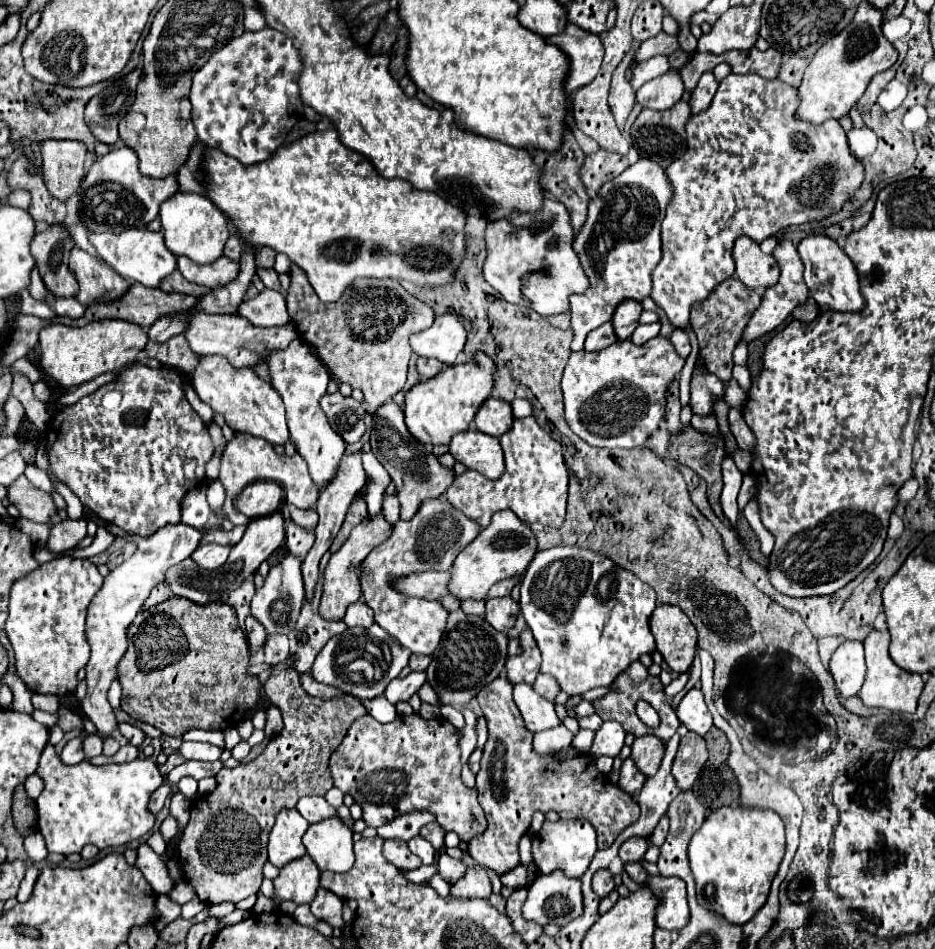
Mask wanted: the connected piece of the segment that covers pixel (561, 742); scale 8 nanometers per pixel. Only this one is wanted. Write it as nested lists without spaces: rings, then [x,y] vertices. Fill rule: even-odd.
[[[563,725],[555,729],[547,729],[543,733],[533,735],[533,749],[537,755],[555,755],[571,745],[573,733],[567,731]]]

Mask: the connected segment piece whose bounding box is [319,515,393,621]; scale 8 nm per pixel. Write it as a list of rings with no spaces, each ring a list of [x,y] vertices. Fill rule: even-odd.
[[[377,515],[377,517],[365,517],[363,523],[359,523],[349,539],[343,543],[343,547],[331,555],[327,567],[325,567],[325,573],[323,573],[323,597],[321,597],[321,603],[319,603],[319,615],[325,619],[325,621],[341,621],[347,607],[353,605],[359,597],[361,597],[361,585],[355,577],[355,571],[353,567],[363,561],[371,549],[375,549],[377,545],[381,545],[385,539],[391,537],[391,525],[383,519],[383,515]]]

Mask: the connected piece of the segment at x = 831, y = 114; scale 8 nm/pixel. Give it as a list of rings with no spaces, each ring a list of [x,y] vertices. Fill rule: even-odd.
[[[861,5],[853,21],[825,45],[819,47],[813,61],[809,63],[803,81],[799,85],[799,107],[795,117],[811,125],[821,125],[827,119],[841,119],[849,115],[849,109],[859,101],[871,77],[889,69],[897,61],[895,47],[881,33],[883,11]]]

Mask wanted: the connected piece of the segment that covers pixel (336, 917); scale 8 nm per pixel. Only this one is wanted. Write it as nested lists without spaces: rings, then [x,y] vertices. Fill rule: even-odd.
[[[319,889],[311,903],[311,911],[317,919],[329,923],[331,927],[343,927],[343,901],[335,893]]]

